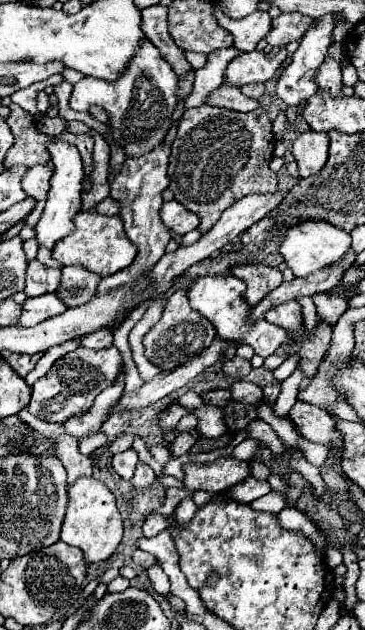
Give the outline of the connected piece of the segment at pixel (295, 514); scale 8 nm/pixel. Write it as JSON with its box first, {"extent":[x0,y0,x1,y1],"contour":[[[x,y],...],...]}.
{"extent":[279,507,327,553],"contour":[[[291,507],[291,509],[281,511],[281,513],[279,513],[279,521],[281,521],[281,525],[283,525],[285,529],[291,529],[291,531],[303,531],[303,533],[315,543],[317,551],[323,553],[323,551],[327,549],[325,541],[321,539],[319,531],[315,529],[315,525],[313,525],[313,523],[307,519],[307,515],[303,515],[299,509]]]}

